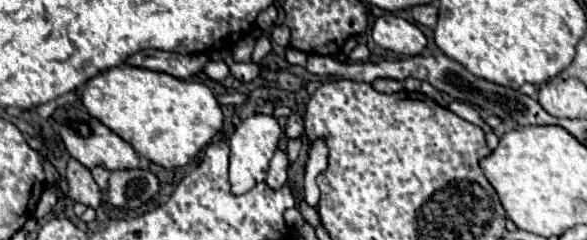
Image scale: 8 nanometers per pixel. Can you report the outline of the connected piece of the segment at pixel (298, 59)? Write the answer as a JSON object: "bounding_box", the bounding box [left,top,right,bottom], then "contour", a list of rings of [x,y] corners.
{"bounding_box":[285,47,307,66],"contour":[[[288,47],[286,49],[285,57],[291,65],[306,66],[307,54],[295,48]]]}

